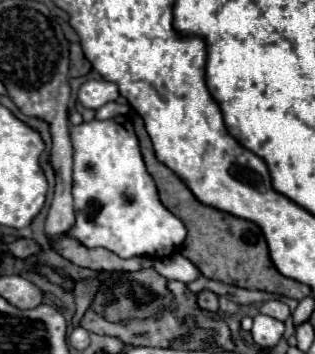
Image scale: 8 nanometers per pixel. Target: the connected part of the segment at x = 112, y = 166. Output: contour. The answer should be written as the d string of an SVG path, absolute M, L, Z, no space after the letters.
M115 119L89 121L71 127L73 199L77 223L71 231L85 247L105 247L115 255L163 259L175 255L185 237L185 225L161 203L157 185L147 173L139 139Z

